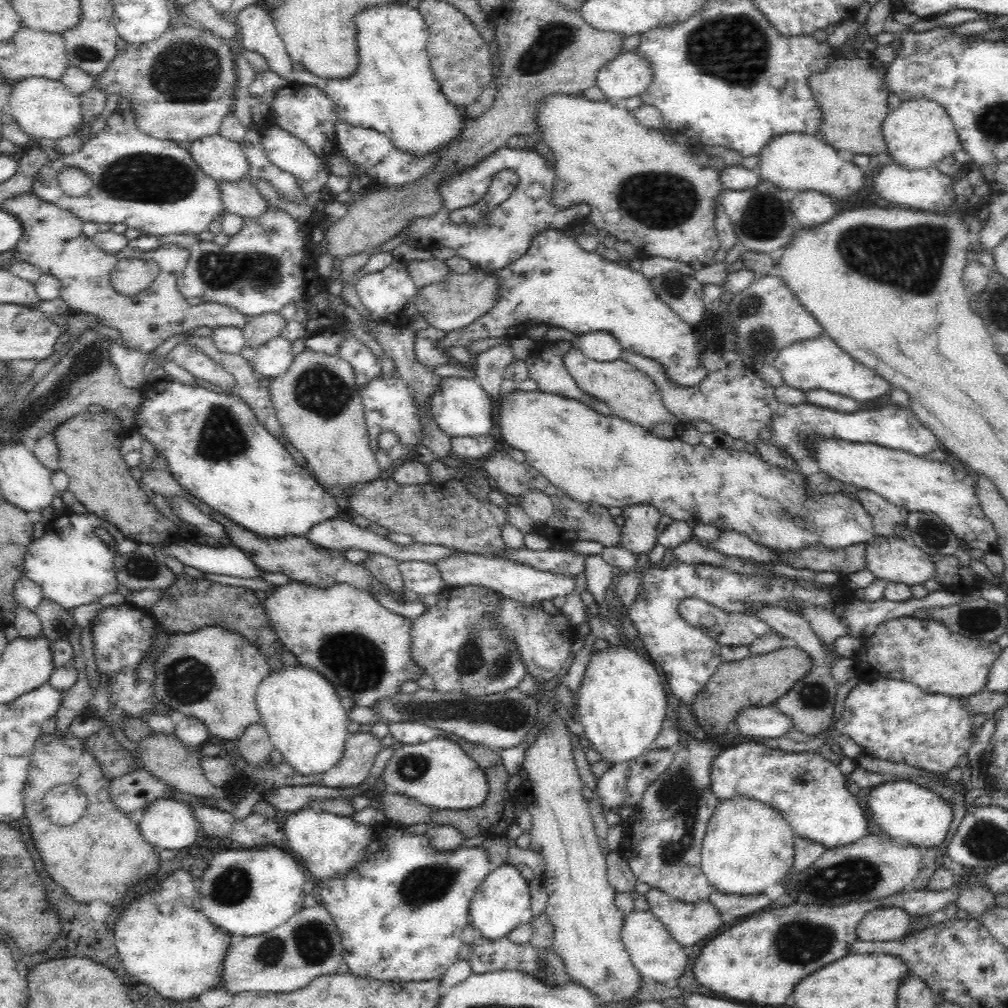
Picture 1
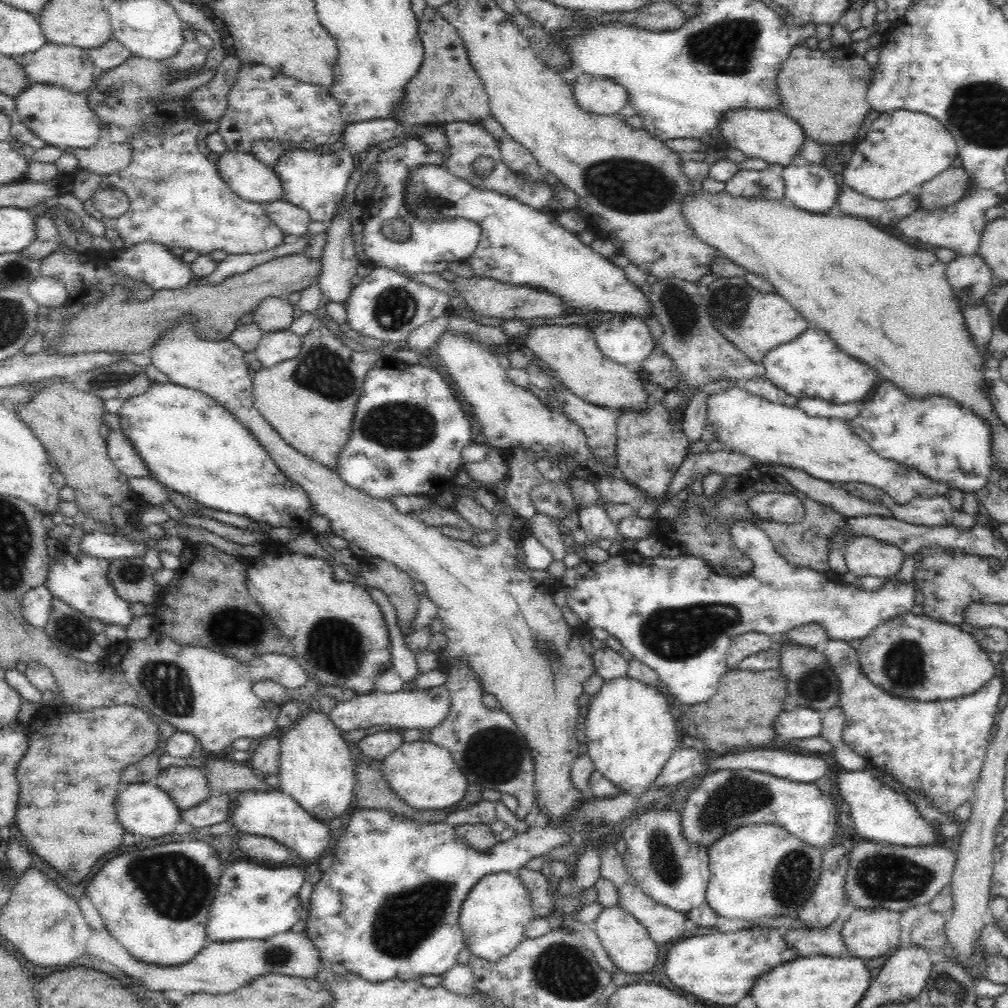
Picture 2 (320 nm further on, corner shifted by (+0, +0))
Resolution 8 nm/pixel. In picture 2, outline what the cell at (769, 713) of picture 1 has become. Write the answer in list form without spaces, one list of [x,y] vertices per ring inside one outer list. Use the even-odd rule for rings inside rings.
[[[806,707],[781,712],[774,722],[774,730],[788,741],[818,736],[822,730],[821,713]]]

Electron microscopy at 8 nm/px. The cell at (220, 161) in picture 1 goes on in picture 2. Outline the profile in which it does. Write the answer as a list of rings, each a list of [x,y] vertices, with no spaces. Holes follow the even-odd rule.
[[[225,150],[215,165],[225,184],[240,198],[261,205],[283,200],[284,189],[280,177],[254,155]]]

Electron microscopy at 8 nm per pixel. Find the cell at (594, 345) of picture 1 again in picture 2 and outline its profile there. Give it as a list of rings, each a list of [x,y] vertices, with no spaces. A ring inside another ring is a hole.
[[[633,314],[598,321],[592,331],[602,355],[623,366],[640,366],[656,348],[645,320]]]

